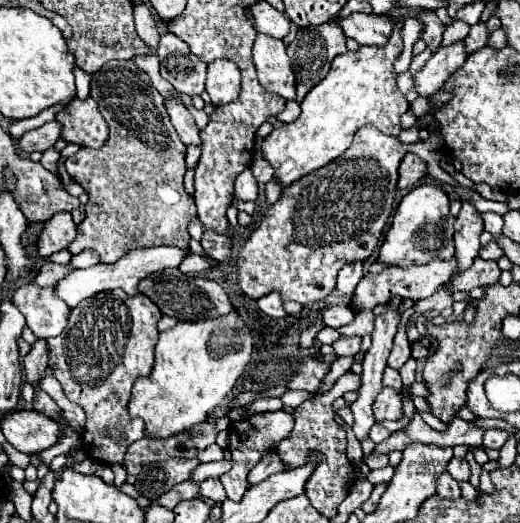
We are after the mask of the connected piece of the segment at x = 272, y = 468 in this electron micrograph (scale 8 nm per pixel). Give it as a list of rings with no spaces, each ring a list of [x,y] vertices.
[[[263,454],[263,458],[259,460],[259,464],[249,472],[249,486],[255,486],[259,482],[263,482],[265,478],[269,478],[271,474],[277,474],[283,470],[283,462],[279,460],[279,456],[275,454]]]

